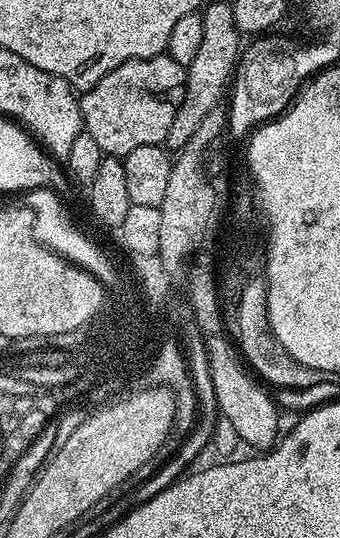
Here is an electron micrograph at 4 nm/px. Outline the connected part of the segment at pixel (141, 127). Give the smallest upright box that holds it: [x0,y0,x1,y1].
[79,54,185,158]

